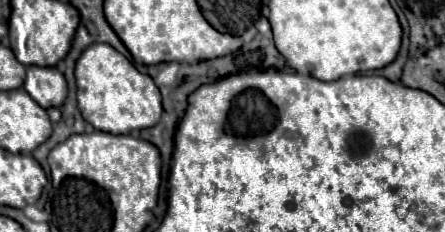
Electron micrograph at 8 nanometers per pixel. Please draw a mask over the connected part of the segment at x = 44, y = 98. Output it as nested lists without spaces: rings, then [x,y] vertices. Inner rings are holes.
[[[27,66],[27,80],[23,88],[43,108],[61,106],[67,98],[67,82],[57,68]]]

